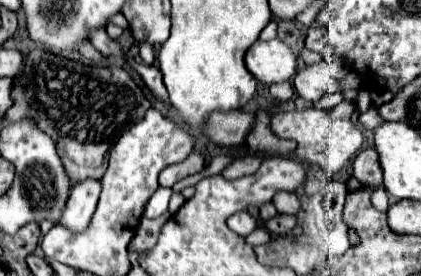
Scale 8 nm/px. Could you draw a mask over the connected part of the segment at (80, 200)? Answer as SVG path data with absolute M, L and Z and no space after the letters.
M99 180L77 182L71 188L69 202L67 202L67 206L63 210L63 216L61 216L61 224L71 228L73 232L83 232L89 226L89 220L95 212L99 192L101 192L101 182Z

